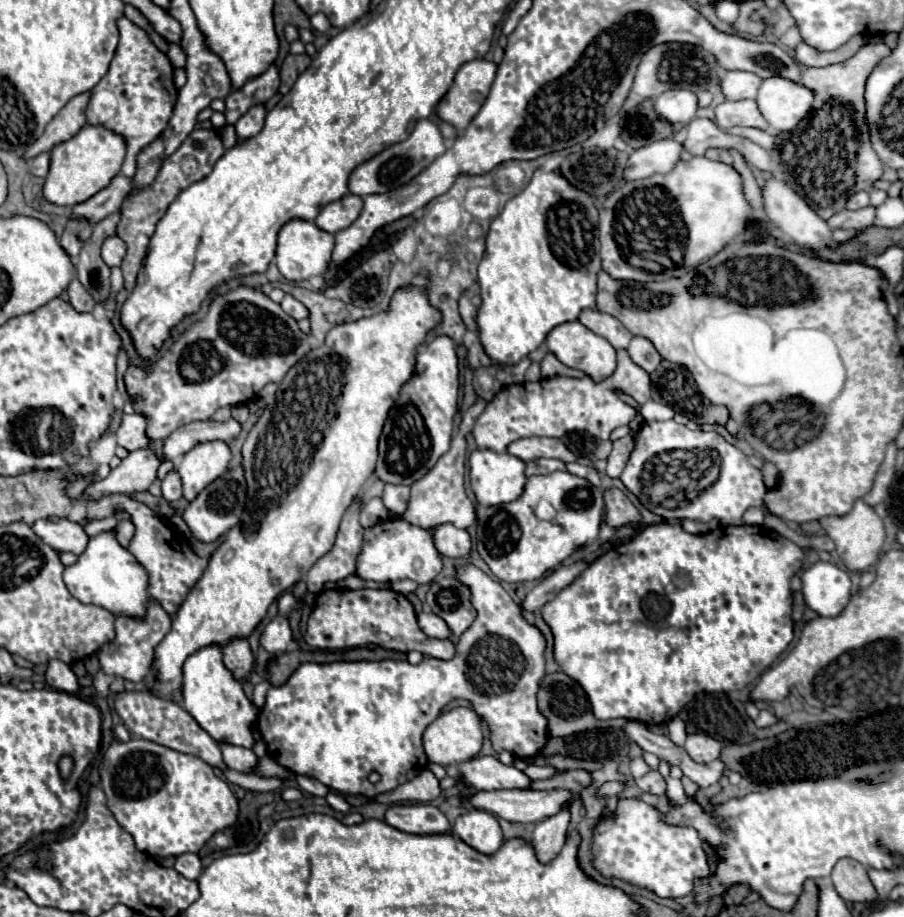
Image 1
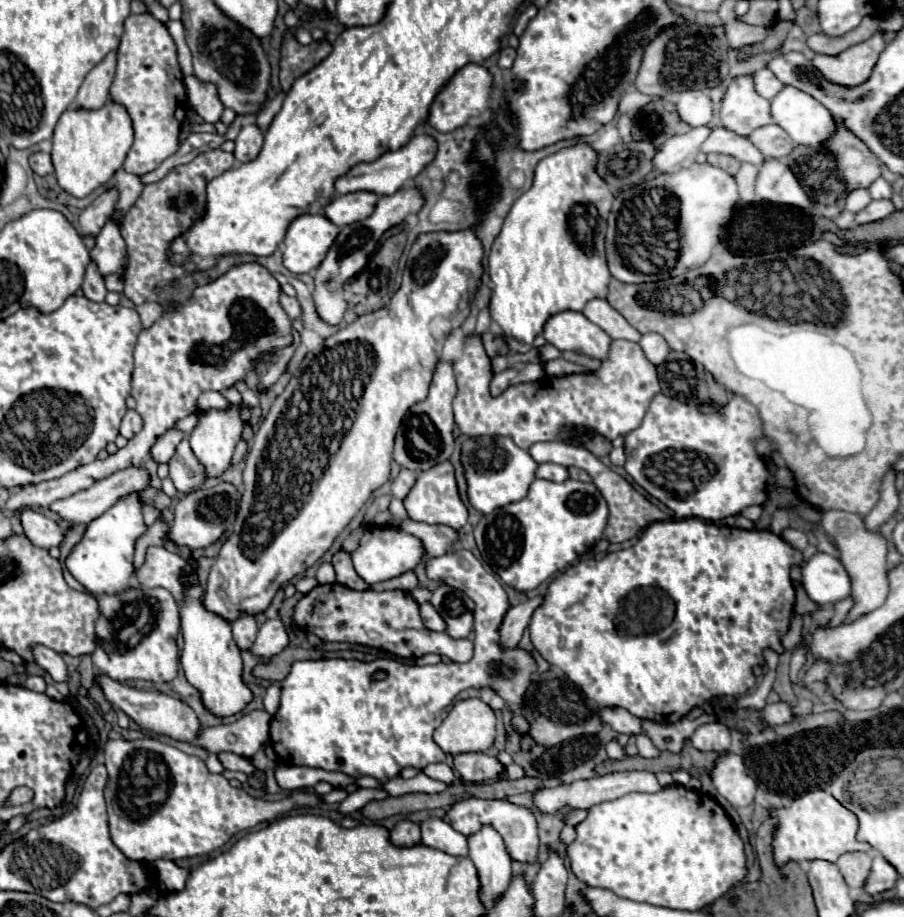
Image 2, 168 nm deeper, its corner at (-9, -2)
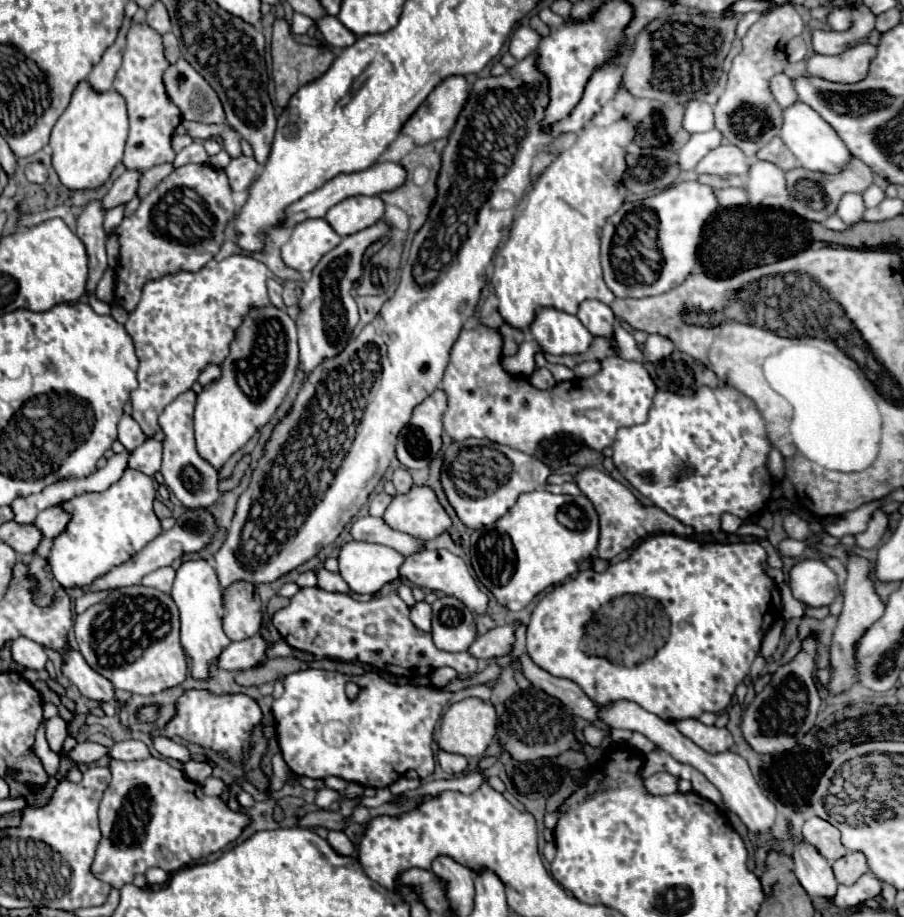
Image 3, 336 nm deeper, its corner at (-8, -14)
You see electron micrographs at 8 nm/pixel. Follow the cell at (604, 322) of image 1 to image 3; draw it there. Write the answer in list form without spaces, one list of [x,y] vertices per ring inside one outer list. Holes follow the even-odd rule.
[[[587,300],[587,302],[583,302],[583,306],[579,306],[577,318],[583,322],[583,326],[593,336],[601,336],[605,340],[613,338],[615,316],[613,316],[613,312],[611,312],[611,308],[607,304],[595,302],[595,300]]]

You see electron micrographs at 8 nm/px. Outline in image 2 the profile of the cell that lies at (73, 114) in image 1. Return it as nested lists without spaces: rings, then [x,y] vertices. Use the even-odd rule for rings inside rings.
[[[116,50],[108,52],[86,76],[84,84],[78,90],[78,96],[74,100],[74,108],[88,108],[96,110],[104,106],[108,100],[108,88],[112,84],[116,70]]]

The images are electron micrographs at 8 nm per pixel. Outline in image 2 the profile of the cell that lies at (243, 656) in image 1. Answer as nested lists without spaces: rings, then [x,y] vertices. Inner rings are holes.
[[[240,614],[236,620],[232,620],[232,634],[240,650],[248,650],[256,638],[258,626],[252,614]]]

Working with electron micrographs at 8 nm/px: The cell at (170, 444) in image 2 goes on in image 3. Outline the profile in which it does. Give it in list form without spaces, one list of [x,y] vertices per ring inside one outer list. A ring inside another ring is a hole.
[[[145,440],[143,446],[131,452],[129,468],[135,468],[147,476],[155,476],[161,470],[163,462],[163,444],[157,440]]]

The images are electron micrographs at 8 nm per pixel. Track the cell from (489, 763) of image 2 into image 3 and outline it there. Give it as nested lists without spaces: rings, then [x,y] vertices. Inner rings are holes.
[[[439,750],[437,760],[439,760],[441,768],[443,768],[449,776],[459,776],[459,774],[463,774],[463,772],[467,770],[467,766],[469,766],[469,762],[467,762],[465,756],[449,754],[449,752],[443,752],[443,750]]]

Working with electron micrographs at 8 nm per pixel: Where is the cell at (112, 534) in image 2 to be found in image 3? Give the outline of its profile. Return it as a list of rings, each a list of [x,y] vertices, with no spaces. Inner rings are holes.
[[[127,470],[127,474],[105,492],[81,494],[79,498],[65,502],[63,508],[71,512],[73,518],[67,530],[53,540],[53,550],[47,558],[55,580],[67,590],[87,588],[115,566],[131,560],[161,534],[159,518],[153,512],[153,500],[153,478],[139,474],[137,470]]]

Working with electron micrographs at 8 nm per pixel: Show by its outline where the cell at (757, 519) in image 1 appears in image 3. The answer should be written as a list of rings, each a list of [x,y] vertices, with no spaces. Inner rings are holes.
[[[725,514],[725,516],[721,518],[721,528],[723,528],[723,532],[727,532],[727,534],[735,534],[735,532],[739,530],[739,526],[743,526],[743,524],[745,524],[745,520],[739,518],[739,516],[733,516],[733,514]]]

